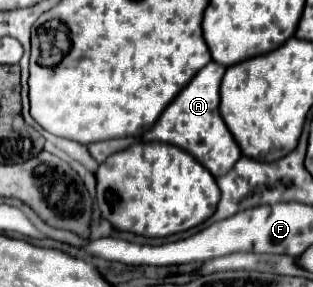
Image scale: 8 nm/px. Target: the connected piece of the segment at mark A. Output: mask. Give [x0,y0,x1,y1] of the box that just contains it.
[143,63,241,175]

